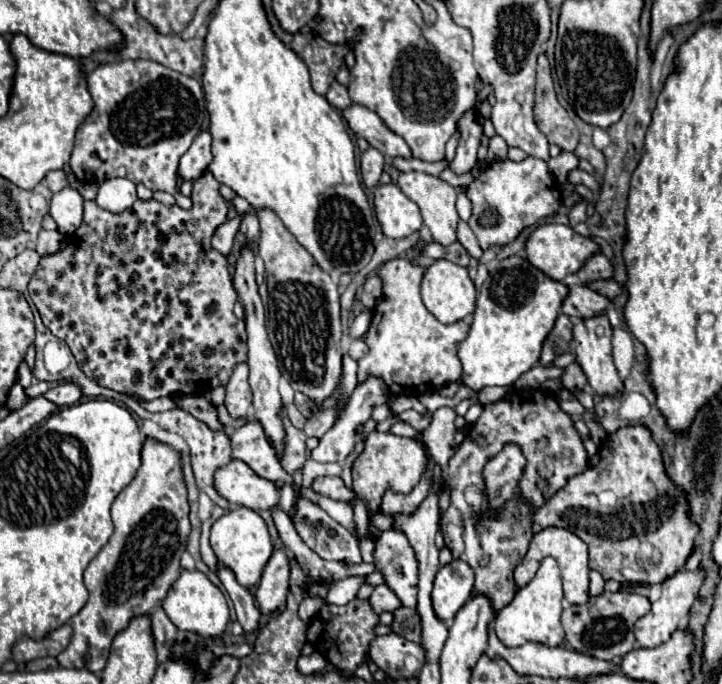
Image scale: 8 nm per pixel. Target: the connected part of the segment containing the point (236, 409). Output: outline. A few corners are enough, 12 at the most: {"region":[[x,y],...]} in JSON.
{"region":[[237,364],[227,384],[225,408],[233,418],[251,410],[247,364]]}

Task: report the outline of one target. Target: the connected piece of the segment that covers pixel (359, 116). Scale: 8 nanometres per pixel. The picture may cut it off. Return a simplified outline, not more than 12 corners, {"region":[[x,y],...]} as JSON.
{"region":[[369,108],[343,110],[355,136],[385,158],[411,158],[407,142]]}

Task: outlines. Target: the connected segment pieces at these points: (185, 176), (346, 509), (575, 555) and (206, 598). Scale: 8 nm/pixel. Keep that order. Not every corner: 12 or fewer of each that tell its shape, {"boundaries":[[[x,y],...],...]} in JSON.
{"boundaries":[[[201,132],[181,156],[179,180],[197,180],[211,164],[211,134]],[[301,486],[301,496],[323,508],[335,522],[357,538],[353,508],[341,500],[315,494]],[[543,528],[515,568],[523,588],[545,556],[561,568],[569,604],[589,600],[587,544],[565,528]],[[181,572],[163,600],[179,630],[221,636],[223,592],[203,572]]]}

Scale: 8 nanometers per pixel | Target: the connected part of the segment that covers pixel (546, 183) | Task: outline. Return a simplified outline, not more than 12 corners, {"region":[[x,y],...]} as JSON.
{"region":[[505,158],[465,192],[483,250],[555,214],[547,162]]}

